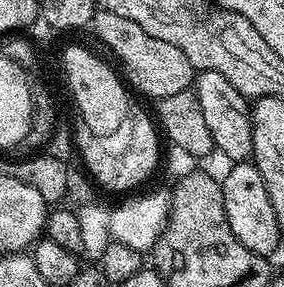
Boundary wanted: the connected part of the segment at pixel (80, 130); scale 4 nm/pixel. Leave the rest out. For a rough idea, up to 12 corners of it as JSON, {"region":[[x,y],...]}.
{"region":[[128,107],[113,134],[74,129],[87,176],[127,192],[159,164],[156,121]]}

